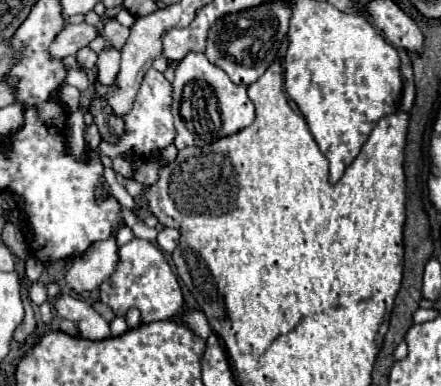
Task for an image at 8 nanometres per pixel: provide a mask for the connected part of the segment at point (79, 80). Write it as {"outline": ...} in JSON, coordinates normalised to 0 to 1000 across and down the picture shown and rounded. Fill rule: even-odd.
{"outline":[[[161,181],[161,187],[147,197],[143,218],[170,218],[179,233],[193,233],[193,228],[202,223],[197,187],[188,187],[188,181]]]}

